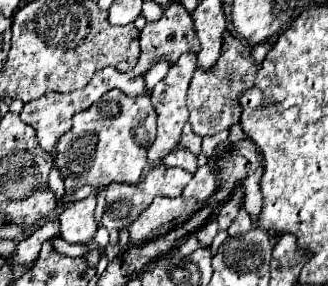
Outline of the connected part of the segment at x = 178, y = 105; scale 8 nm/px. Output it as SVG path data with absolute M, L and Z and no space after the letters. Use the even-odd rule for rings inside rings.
M186 53L182 55L168 71L168 75L162 79L162 83L158 83L152 89L152 105L158 113L158 135L154 139L154 143L148 149L148 161L150 163L158 163L160 159L164 159L180 141L180 133L184 123L188 121L188 109L186 109L186 89L188 83L192 79L192 73L196 69L196 55L194 53Z

